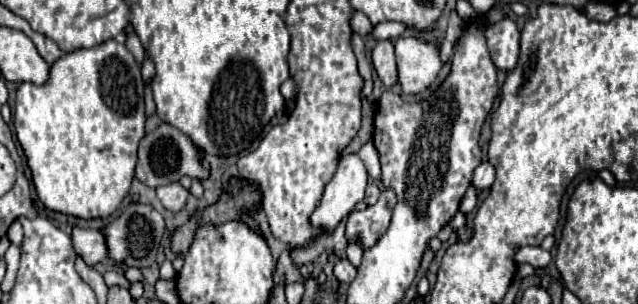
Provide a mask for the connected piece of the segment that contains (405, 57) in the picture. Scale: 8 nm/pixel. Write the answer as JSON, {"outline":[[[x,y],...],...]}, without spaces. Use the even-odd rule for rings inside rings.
{"outline":[[[400,37],[396,43],[398,83],[406,95],[418,95],[426,91],[438,77],[442,63],[438,47],[416,37]]]}

